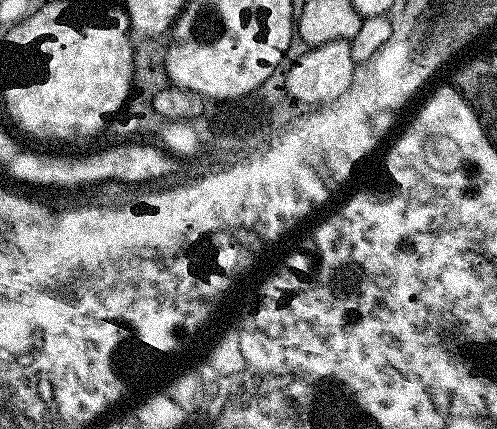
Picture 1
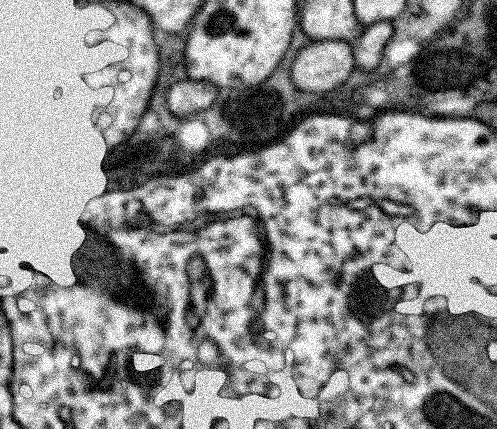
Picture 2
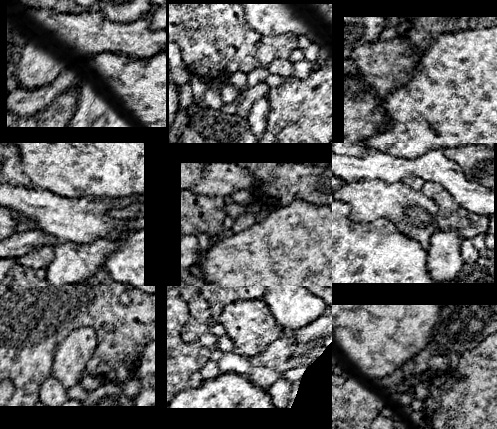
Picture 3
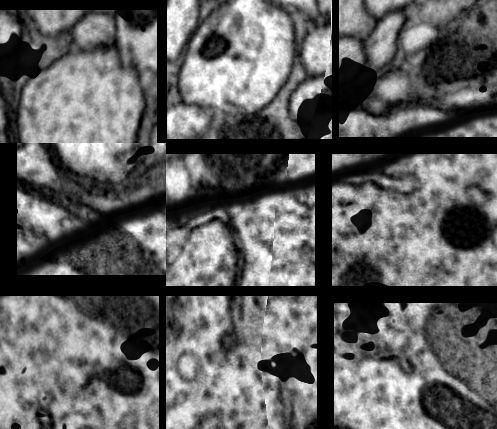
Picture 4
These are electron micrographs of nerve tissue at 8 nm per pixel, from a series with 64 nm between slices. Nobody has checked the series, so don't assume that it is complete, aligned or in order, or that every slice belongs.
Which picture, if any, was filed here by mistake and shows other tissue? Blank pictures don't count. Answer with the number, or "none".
3

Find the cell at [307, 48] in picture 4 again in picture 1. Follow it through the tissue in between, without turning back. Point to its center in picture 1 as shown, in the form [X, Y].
[328, 15]

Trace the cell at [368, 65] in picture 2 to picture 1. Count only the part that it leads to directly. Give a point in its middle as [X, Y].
[377, 29]

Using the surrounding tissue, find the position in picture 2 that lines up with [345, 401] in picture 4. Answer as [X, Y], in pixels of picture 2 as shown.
[358, 411]

